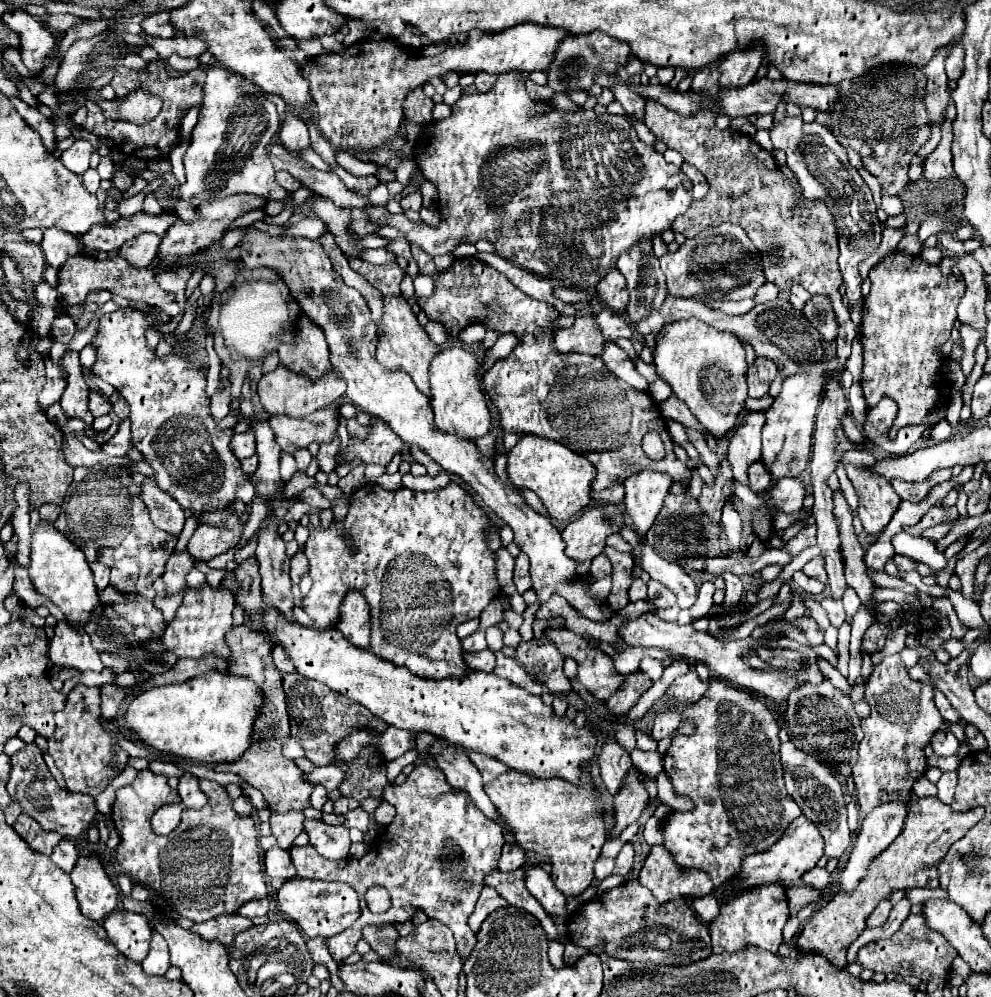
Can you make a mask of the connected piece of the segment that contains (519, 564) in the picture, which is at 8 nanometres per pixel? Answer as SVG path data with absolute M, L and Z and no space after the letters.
M522 552L520 556L516 556L516 566L514 566L514 584L520 594L524 594L528 588L532 588L528 568L530 568L528 556L524 556L524 552Z

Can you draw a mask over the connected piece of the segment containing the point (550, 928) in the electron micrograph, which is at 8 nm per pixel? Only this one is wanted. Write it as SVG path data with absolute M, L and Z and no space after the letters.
M492 872L492 874L488 874L486 884L492 886L502 898L506 898L510 906L522 908L522 910L530 912L532 916L536 916L538 922L540 922L540 926L546 930L548 940L556 940L558 938L558 930L554 926L554 920L544 912L544 908L540 908L540 904L536 904L532 900L532 894L526 890L526 886L522 884L520 876Z

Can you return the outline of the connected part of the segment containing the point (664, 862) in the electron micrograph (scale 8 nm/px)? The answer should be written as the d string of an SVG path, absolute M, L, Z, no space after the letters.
M652 846L652 850L650 850L648 858L644 860L644 866L642 866L636 880L654 894L658 904L668 904L676 898L684 898L684 900L704 898L714 890L714 884L706 872L696 870L696 868L682 868L664 846Z

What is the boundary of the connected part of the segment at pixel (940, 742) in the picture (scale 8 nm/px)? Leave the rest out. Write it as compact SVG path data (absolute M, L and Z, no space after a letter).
M938 730L932 740L930 740L930 746L934 750L934 754L938 756L952 756L958 752L958 740L956 736L950 732L950 730Z

